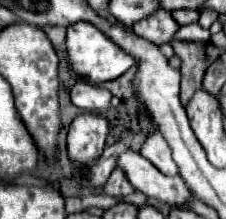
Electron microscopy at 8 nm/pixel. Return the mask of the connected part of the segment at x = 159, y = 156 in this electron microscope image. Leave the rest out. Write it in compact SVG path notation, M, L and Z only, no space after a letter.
M154 132L152 136L148 136L144 140L144 144L140 146L140 154L144 158L148 158L162 174L166 176L174 176L178 174L178 168L176 168L176 162L172 160L172 152L170 152L170 146L166 144L166 140Z

